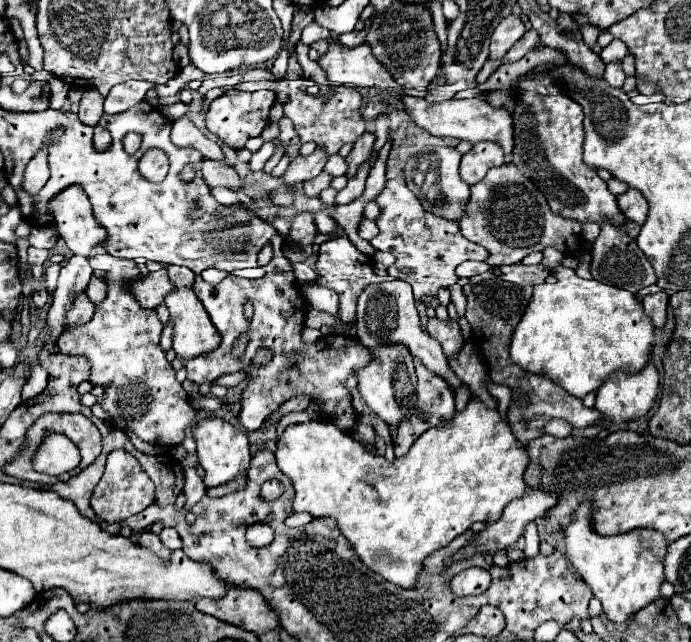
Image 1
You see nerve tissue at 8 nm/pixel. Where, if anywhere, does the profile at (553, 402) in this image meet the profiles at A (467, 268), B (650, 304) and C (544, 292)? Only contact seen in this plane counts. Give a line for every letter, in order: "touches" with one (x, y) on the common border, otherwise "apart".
A: touches (479, 273)
B: apart
C: touches (525, 369)

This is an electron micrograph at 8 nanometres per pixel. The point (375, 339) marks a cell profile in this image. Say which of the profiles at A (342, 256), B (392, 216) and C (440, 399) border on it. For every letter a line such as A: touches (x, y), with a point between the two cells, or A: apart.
A: touches (362, 291)
B: touches (409, 285)
C: touches (435, 373)

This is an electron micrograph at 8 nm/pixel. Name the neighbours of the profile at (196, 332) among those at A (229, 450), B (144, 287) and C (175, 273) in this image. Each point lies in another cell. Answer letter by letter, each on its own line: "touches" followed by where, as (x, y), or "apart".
A: apart
B: touches (168, 293)
C: touches (184, 286)

